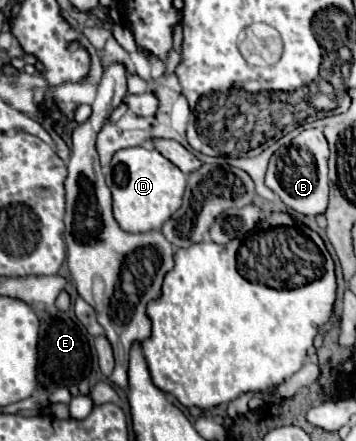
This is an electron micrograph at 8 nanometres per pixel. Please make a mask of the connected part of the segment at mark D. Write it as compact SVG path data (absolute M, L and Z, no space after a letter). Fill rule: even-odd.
M129 147L117 151L105 171L105 179L113 193L113 215L117 223L129 233L159 229L181 207L185 175L155 149Z

